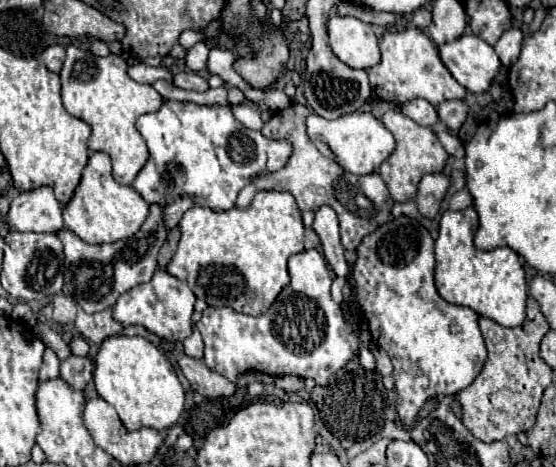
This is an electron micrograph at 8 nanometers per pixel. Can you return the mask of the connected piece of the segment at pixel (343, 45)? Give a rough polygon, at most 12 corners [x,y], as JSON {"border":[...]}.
{"border":[[355,17],[327,23],[333,53],[353,69],[381,61],[377,35]]}

